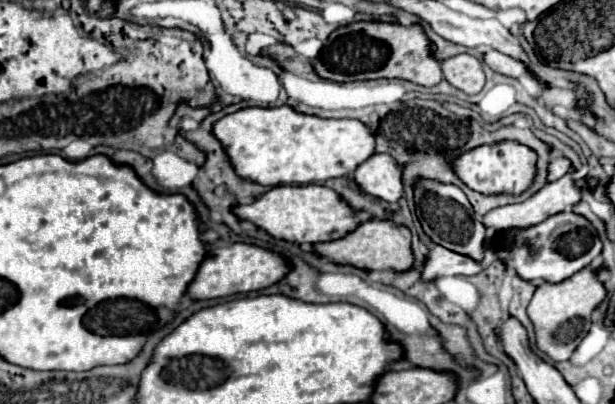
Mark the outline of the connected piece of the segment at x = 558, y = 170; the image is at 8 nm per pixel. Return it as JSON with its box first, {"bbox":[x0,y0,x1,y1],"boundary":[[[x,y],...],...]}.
{"bbox":[547,156,571,182],"boundary":[[[553,156],[549,166],[547,166],[547,180],[553,182],[553,180],[559,180],[563,174],[567,174],[571,170],[571,162],[567,158],[561,158],[561,156]]]}

